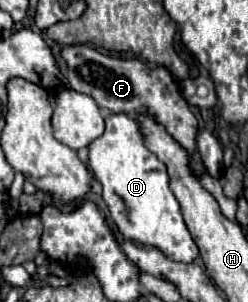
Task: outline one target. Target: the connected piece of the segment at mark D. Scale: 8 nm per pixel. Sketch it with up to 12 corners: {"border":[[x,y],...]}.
{"border":[[127,113],[89,167],[125,239],[191,263],[199,249],[165,165]]}

